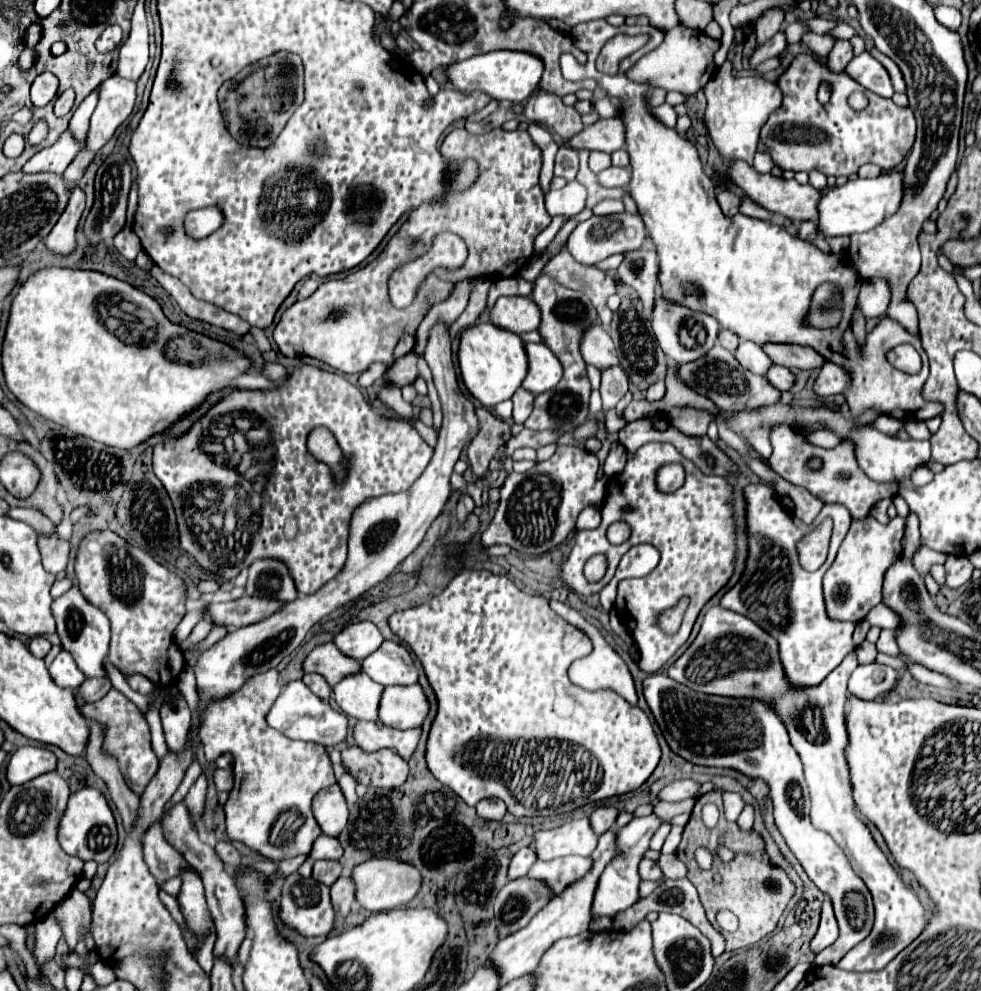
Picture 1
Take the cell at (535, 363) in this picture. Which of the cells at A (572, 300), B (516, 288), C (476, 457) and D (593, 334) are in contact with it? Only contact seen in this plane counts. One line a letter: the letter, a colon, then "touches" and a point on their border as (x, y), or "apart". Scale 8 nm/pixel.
A: touches (560, 364)
B: apart
C: apart
D: apart

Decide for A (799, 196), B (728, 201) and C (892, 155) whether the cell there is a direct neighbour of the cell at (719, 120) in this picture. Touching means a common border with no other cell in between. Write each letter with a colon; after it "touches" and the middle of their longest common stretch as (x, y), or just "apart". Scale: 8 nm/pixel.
A: touches (740, 160)
B: apart
C: touches (769, 114)

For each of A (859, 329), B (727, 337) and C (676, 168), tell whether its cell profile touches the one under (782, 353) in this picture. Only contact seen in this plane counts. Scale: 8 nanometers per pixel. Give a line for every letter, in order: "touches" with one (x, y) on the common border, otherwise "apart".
A: apart
B: apart
C: touches (798, 344)

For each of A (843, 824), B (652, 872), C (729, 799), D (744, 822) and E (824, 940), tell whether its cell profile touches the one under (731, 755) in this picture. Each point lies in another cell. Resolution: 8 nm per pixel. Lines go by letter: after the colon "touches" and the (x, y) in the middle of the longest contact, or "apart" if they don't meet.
A: touches (808, 790)
B: apart
C: apart
D: apart
E: touches (836, 922)

